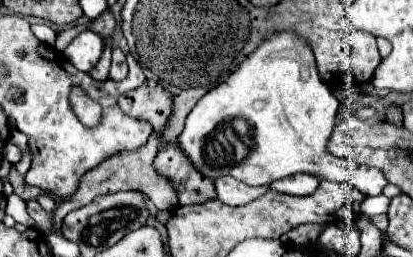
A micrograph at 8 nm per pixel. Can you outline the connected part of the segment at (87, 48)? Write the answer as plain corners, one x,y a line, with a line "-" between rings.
83,30
73,38
73,42
65,48
63,54
77,70
89,72
99,62
101,52
103,52
103,40
95,32

